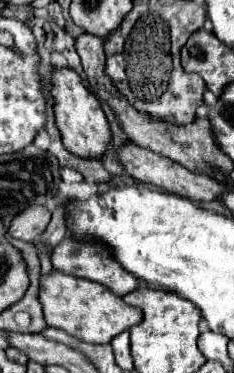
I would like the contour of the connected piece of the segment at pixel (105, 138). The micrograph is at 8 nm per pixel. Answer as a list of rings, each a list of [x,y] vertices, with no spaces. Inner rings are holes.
[[[57,66],[53,72],[53,98],[55,98],[55,106],[53,106],[55,118],[57,118],[59,132],[63,136],[63,146],[79,158],[101,160],[107,146],[113,140],[113,134],[105,118],[105,112],[101,108],[101,102],[83,86],[77,72],[69,68],[57,68]]]

